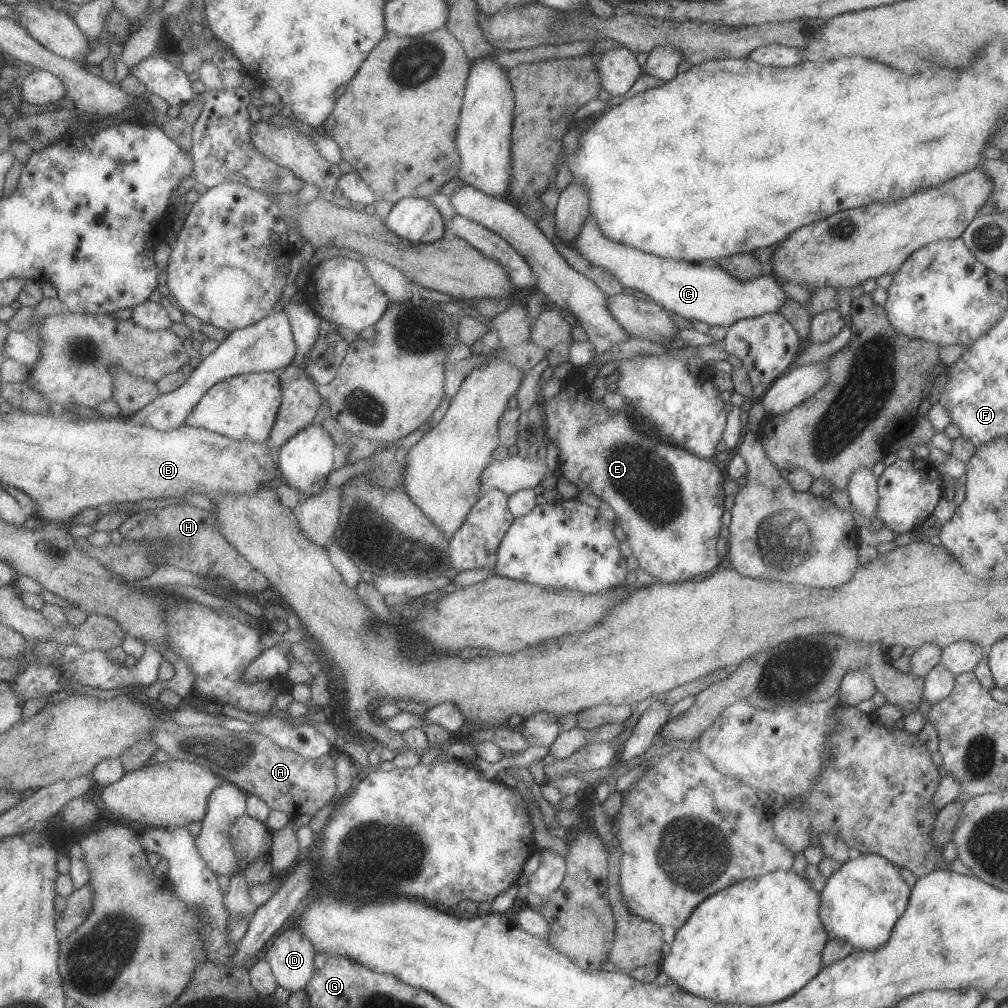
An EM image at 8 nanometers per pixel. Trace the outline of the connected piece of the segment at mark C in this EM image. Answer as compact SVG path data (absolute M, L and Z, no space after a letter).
M591 214L586 216L582 231L571 247L579 251L587 262L614 276L623 287L643 292L668 313L673 312L689 322L699 321L709 326L726 328L741 319L779 313L784 302L789 299L781 289L781 281L768 270L757 278L742 281L732 278L714 261L690 263L655 256L606 237Z

